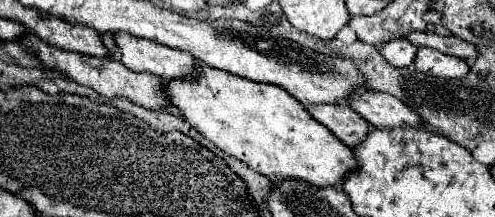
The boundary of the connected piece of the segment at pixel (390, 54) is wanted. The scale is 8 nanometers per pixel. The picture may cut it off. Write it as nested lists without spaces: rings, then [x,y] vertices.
[[[400,37],[400,39],[392,39],[392,41],[384,43],[384,47],[380,49],[380,55],[392,67],[408,67],[408,65],[412,65],[412,61],[416,57],[416,51],[418,49],[410,41]]]

